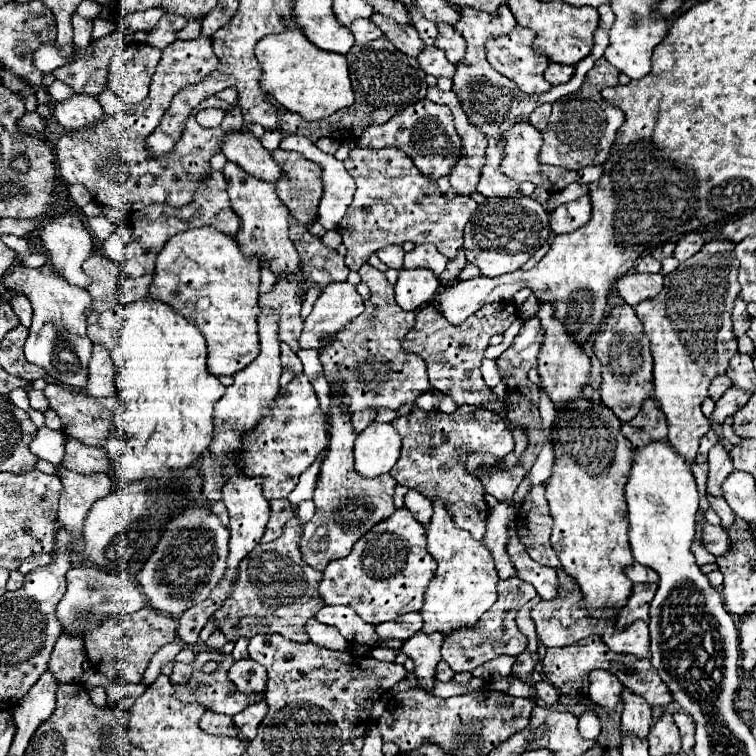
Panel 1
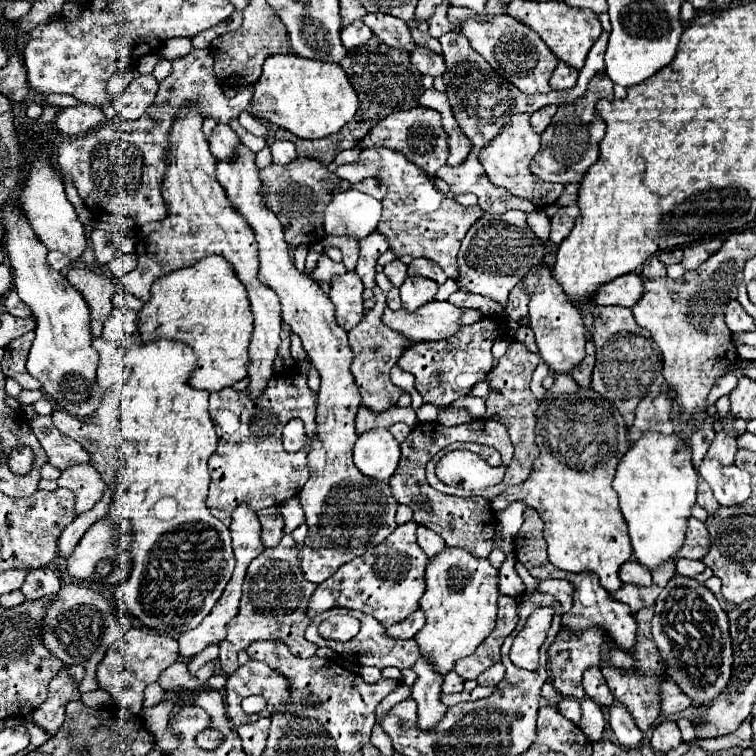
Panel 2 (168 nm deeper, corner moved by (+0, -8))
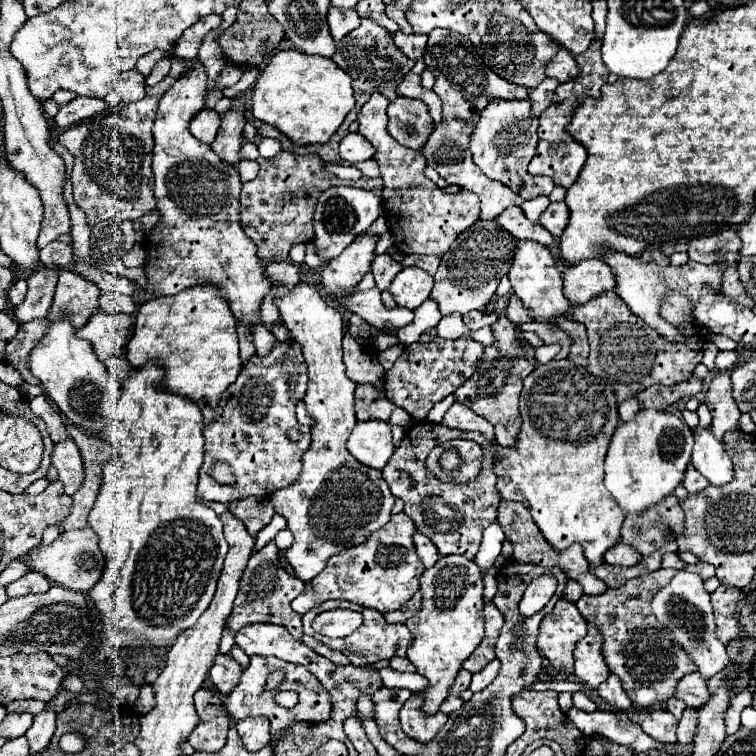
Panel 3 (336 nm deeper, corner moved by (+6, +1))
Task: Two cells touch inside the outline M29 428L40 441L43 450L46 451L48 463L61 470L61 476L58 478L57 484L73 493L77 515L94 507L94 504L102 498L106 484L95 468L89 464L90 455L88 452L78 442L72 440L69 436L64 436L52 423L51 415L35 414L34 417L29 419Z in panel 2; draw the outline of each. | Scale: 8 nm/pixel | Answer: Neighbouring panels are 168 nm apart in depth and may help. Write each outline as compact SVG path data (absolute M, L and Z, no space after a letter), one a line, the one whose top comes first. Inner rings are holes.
M38 413L29 419L29 428L46 451L48 463L64 470L74 464L90 462L90 455L78 442L64 436L52 423L51 415L41 416Z
M89 463L74 464L61 470L57 484L73 493L77 515L94 507L106 488L100 474Z

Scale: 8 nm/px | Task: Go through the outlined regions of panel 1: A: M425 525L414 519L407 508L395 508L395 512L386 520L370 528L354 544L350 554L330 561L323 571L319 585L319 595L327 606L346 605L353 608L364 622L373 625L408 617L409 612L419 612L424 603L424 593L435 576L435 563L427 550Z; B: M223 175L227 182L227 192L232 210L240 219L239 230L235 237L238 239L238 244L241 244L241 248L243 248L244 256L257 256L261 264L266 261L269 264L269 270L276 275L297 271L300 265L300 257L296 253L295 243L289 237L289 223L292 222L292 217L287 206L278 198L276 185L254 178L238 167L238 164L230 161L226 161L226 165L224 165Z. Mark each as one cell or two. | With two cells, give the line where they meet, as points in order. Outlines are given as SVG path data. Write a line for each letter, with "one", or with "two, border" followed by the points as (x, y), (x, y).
A: one
B: one

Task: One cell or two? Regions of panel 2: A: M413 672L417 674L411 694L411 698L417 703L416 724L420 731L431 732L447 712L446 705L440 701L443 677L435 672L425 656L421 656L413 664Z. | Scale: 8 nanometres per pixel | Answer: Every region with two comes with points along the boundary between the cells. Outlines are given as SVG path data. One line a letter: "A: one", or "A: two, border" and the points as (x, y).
A: one

